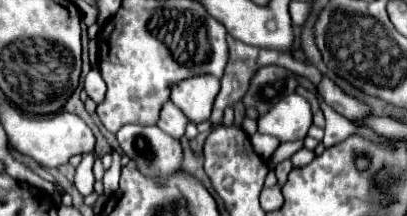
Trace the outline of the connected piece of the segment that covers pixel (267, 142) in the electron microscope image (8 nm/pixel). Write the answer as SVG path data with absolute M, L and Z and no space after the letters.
M253 134L250 136L251 144L256 154L259 154L261 158L265 158L265 160L269 160L271 158L271 154L277 150L277 146L281 144L279 140L275 140L275 138L271 138L271 136L265 136L265 134Z

